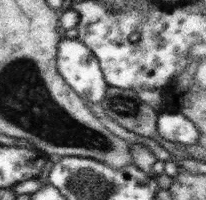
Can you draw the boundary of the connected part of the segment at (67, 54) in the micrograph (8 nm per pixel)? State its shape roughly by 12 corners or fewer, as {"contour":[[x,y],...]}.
{"contour":[[69,34],[59,73],[85,101],[108,84],[95,55]]}

